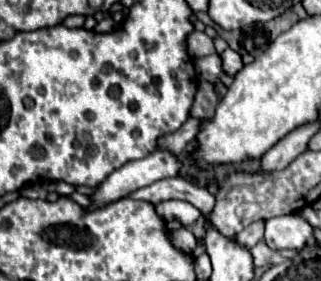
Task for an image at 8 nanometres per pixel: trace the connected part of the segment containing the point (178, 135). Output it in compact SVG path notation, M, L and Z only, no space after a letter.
M190 117L176 133L172 135L166 135L158 141L158 147L160 149L166 149L166 151L172 151L172 153L182 153L186 149L186 145L196 137L196 133L200 131L200 121L202 119L196 119L196 117Z

